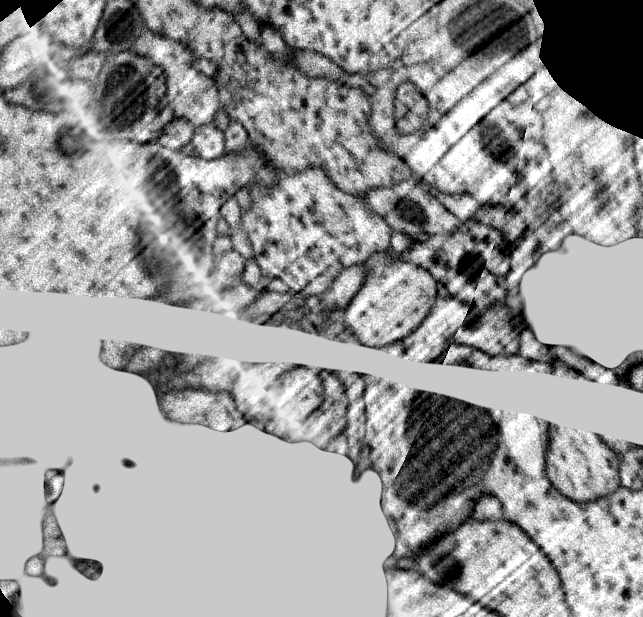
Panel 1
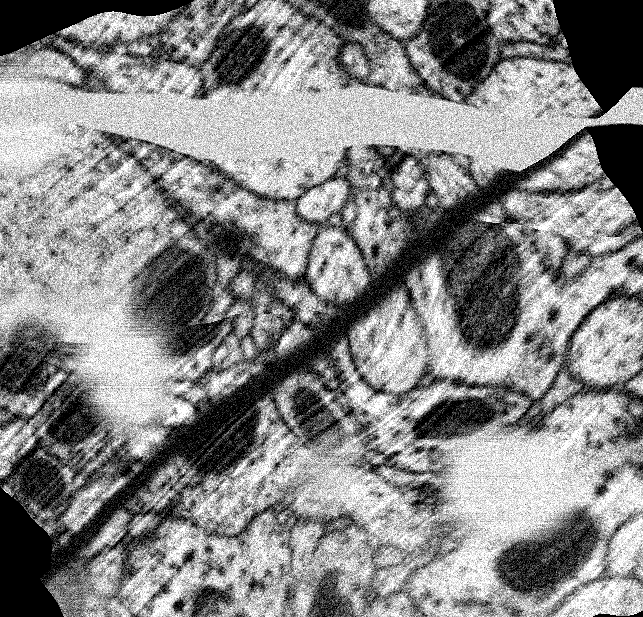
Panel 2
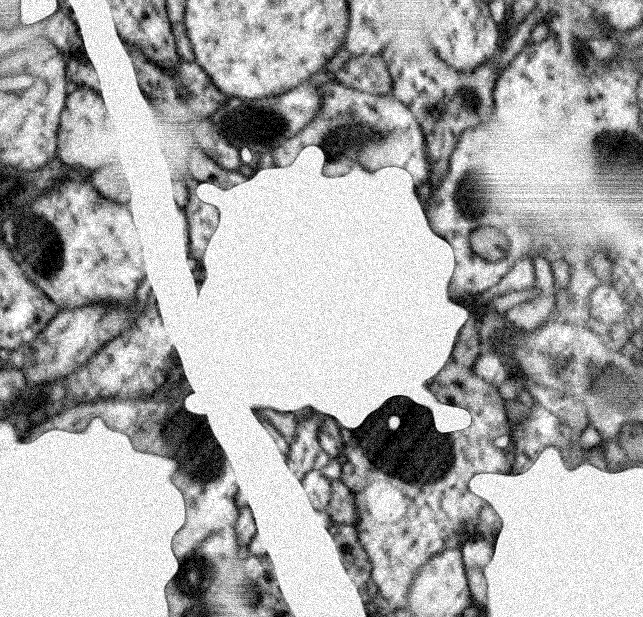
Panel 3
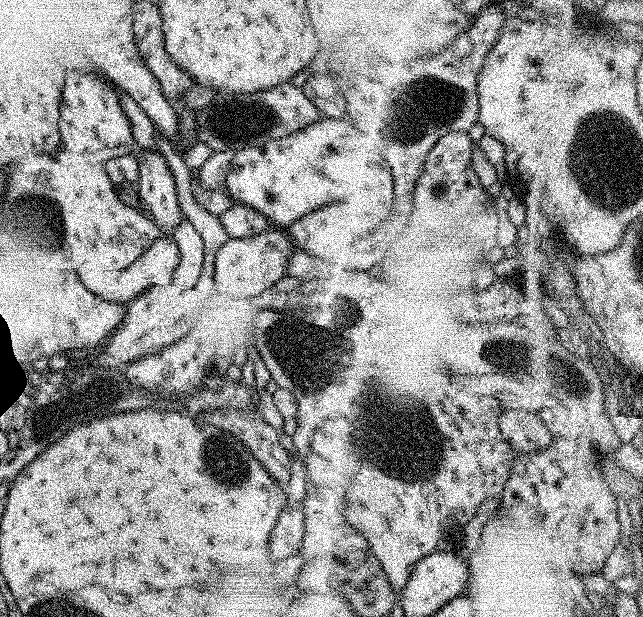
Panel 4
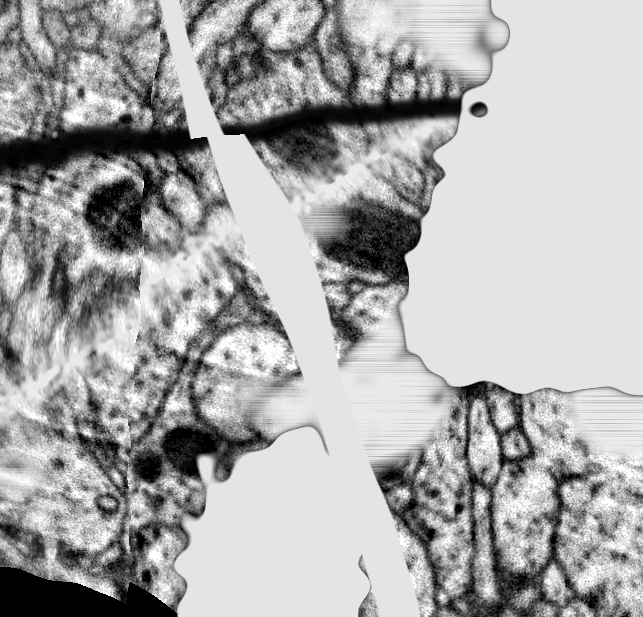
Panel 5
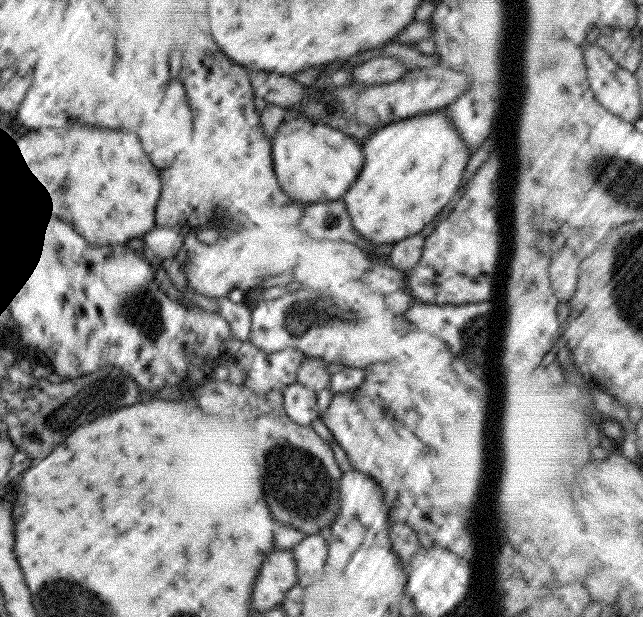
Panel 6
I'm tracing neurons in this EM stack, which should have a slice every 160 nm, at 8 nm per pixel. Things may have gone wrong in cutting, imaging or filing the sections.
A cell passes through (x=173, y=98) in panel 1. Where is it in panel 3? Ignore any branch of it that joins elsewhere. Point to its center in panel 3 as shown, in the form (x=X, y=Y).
(x=341, y=510)

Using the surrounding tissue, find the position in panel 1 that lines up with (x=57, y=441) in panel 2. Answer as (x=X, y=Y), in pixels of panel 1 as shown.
(x=125, y=70)

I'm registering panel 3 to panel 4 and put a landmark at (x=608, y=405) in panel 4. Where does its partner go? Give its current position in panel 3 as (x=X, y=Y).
(x=639, y=408)

